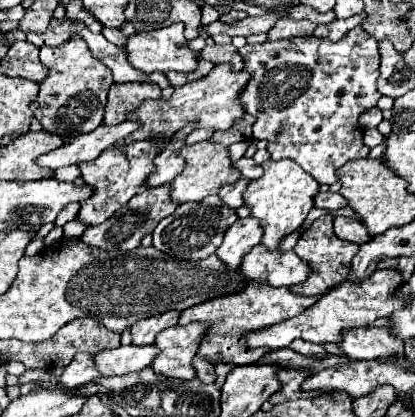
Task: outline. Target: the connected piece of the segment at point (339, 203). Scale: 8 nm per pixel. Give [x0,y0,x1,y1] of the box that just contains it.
[315,191,347,211]

